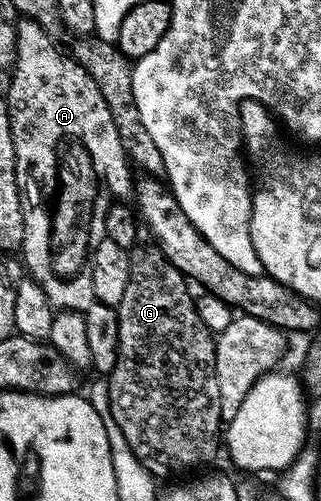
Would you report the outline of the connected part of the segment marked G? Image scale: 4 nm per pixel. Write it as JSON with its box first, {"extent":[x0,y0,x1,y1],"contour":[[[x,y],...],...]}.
{"extent":[107,245,223,480],"contour":[[[138,245],[131,254],[131,275],[123,303],[123,329],[119,332],[119,356],[115,368],[107,375],[107,414],[119,424],[119,432],[123,432],[123,440],[127,440],[139,464],[143,464],[154,479],[173,480],[188,475],[185,474],[188,470],[207,465],[217,454],[216,442],[223,434],[219,380],[215,376],[217,343],[199,317],[196,299],[187,290],[189,284],[185,275],[163,256],[156,245],[148,245]]]}

